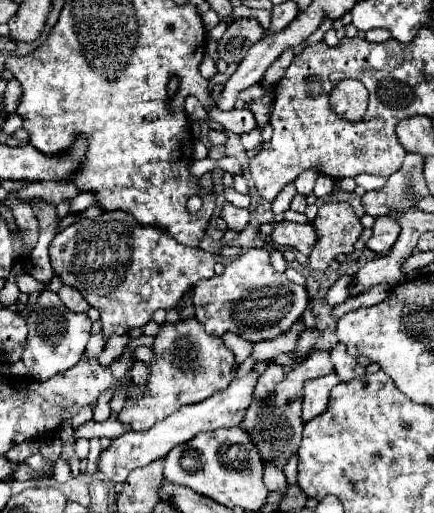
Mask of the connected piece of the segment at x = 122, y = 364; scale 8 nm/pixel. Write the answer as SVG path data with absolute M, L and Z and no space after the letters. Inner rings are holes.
M128 346L126 348L126 352L118 358L118 360L114 360L112 364L110 364L110 368L112 368L112 374L114 374L114 378L122 378L122 376L126 376L128 372L130 372L130 366L132 366L132 362L134 362L134 346Z

